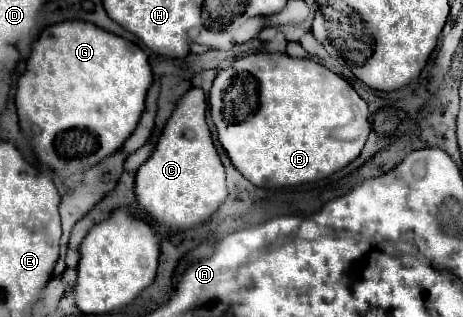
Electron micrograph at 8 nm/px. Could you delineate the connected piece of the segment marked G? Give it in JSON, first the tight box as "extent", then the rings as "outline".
{"extent":[16,22,152,190],"outline":[[[62,22],[46,28],[32,46],[26,74],[18,80],[16,108],[20,130],[28,134],[36,156],[56,172],[68,190],[78,188],[82,172],[122,148],[134,132],[144,110],[144,98],[152,84],[152,70],[144,50],[120,36],[86,22]]]}

